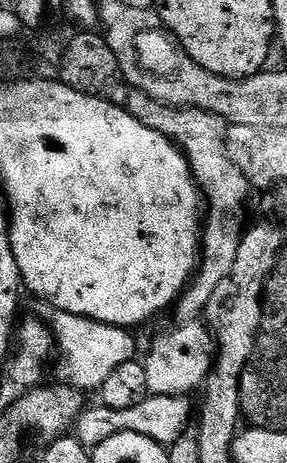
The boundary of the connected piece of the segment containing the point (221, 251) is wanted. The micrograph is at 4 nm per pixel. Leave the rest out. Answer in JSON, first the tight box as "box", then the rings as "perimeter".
{"box":[126,90,254,323],"perimeter":[[[132,90],[129,93],[126,109],[130,116],[134,116],[134,120],[146,124],[146,128],[154,128],[154,132],[166,136],[181,150],[206,203],[206,213],[202,218],[198,269],[184,293],[174,303],[177,323],[195,322],[205,317],[210,296],[214,296],[218,284],[229,274],[230,267],[238,256],[238,244],[242,244],[245,229],[250,222],[248,201],[251,200],[252,194],[254,195],[254,187],[246,180],[246,176],[242,176],[242,172],[238,172],[238,168],[234,168],[226,152],[226,123],[218,115],[198,108],[167,106],[146,96],[140,90]]]}

